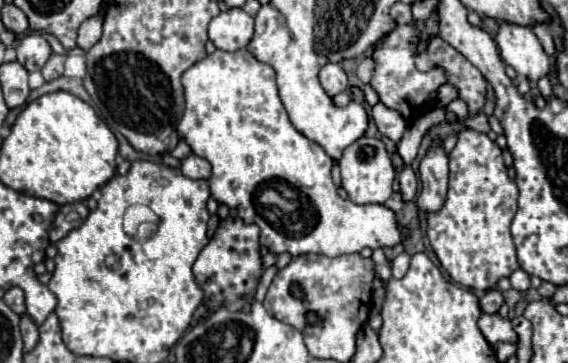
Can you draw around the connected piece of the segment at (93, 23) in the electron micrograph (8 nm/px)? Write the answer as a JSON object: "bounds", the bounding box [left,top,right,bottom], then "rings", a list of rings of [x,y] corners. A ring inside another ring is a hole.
{"bounds":[78,16,102,50],"rings":[[[92,16],[78,30],[78,46],[82,50],[90,50],[100,36],[102,36],[102,16]]]}

